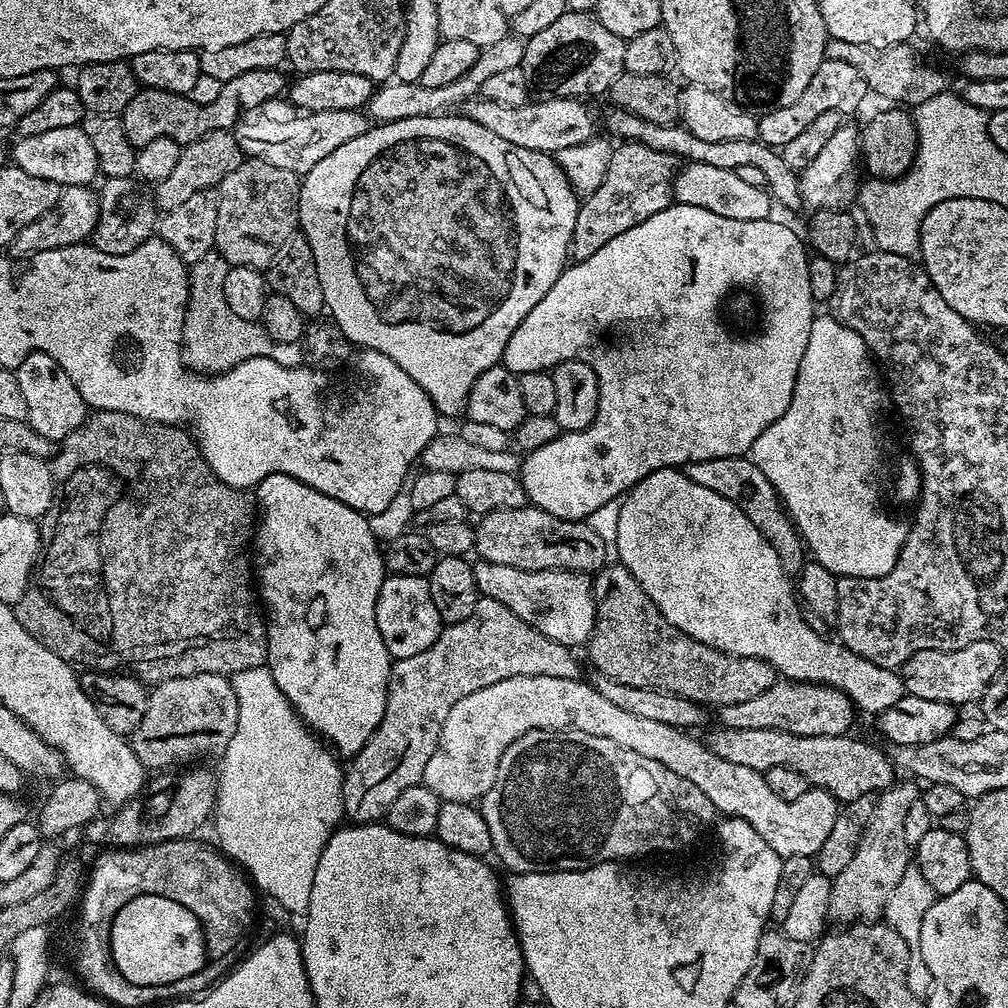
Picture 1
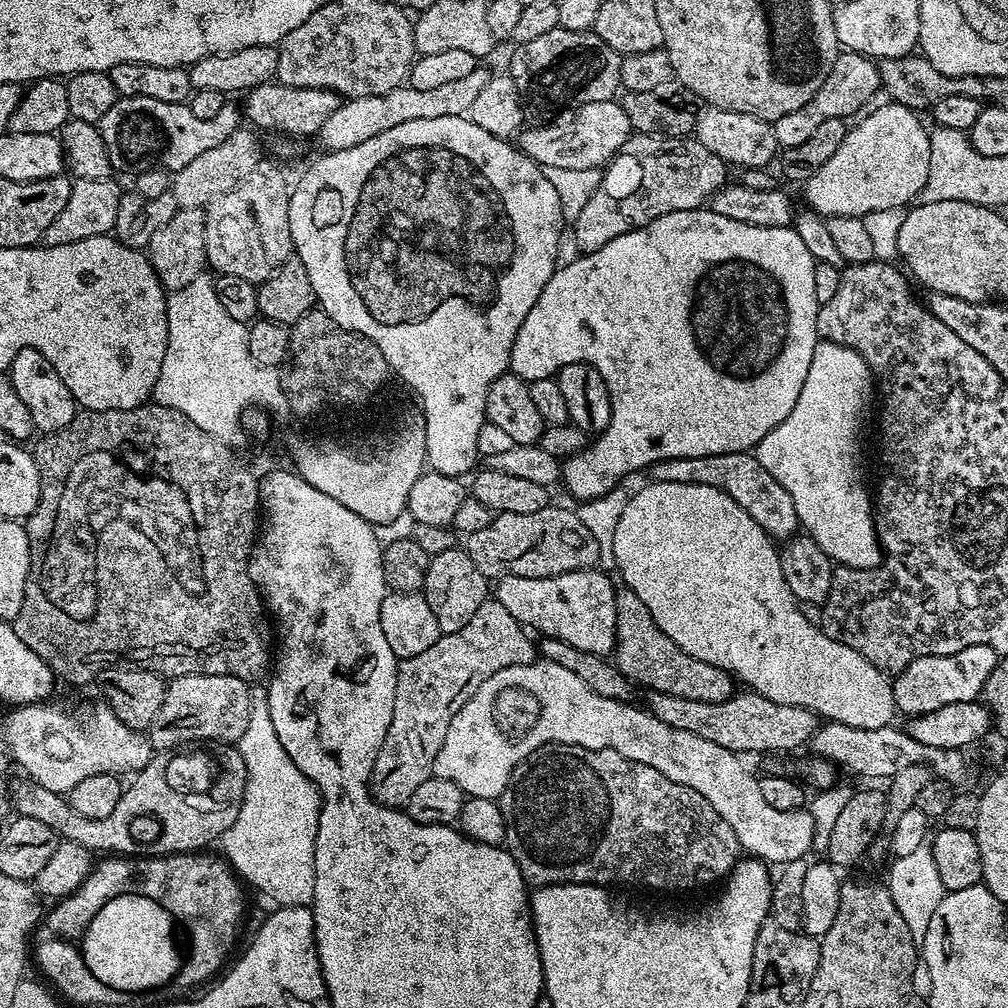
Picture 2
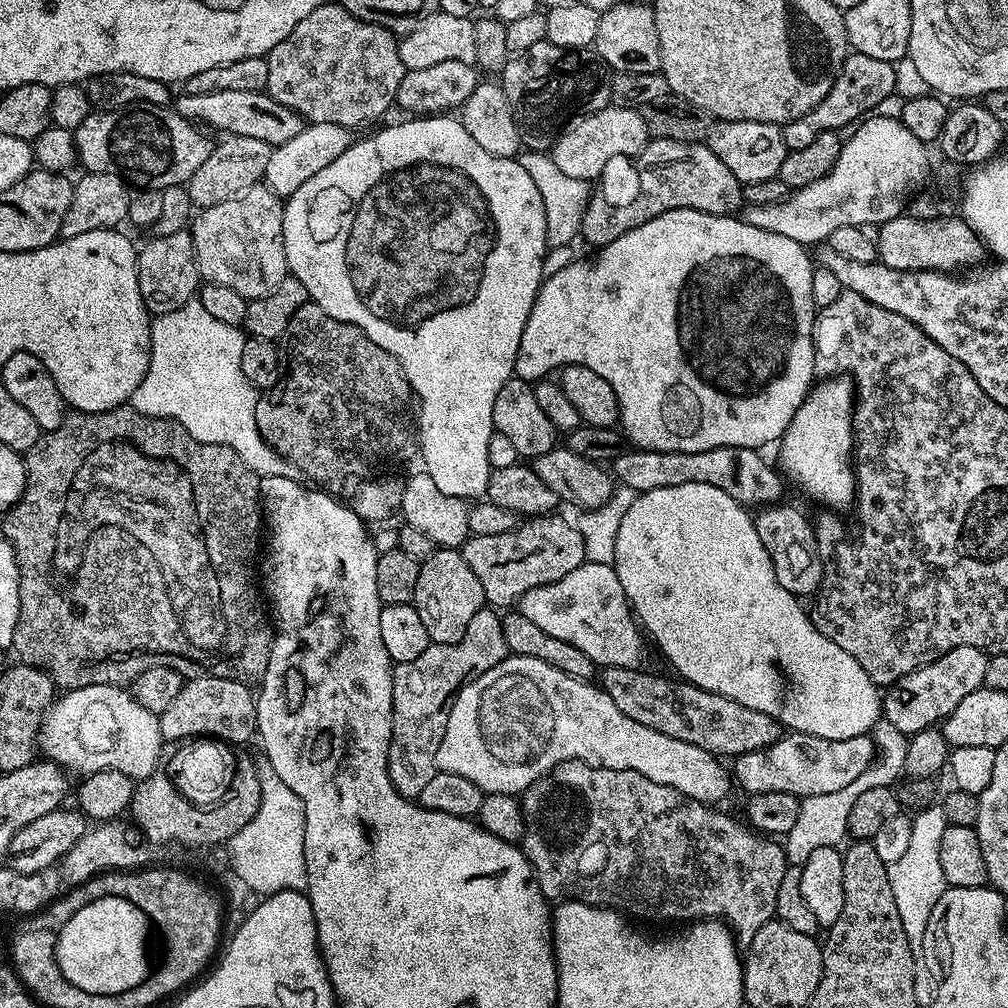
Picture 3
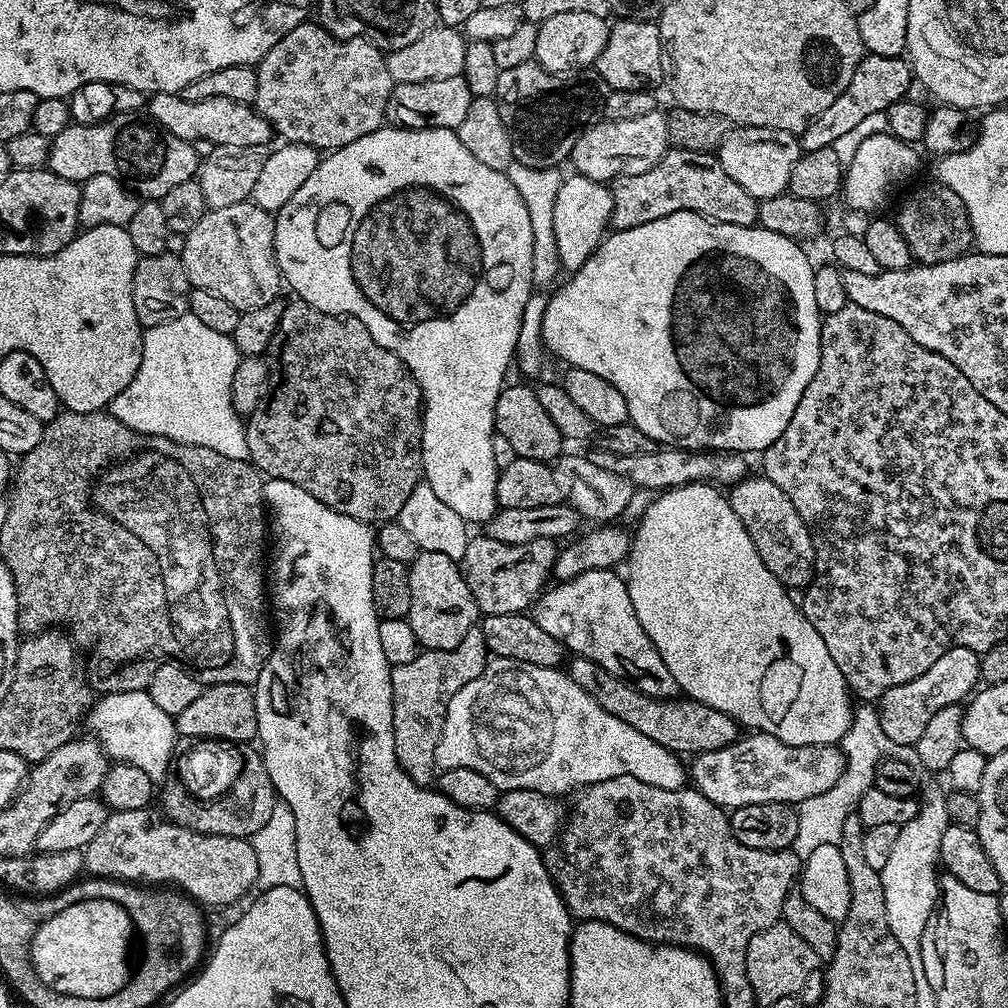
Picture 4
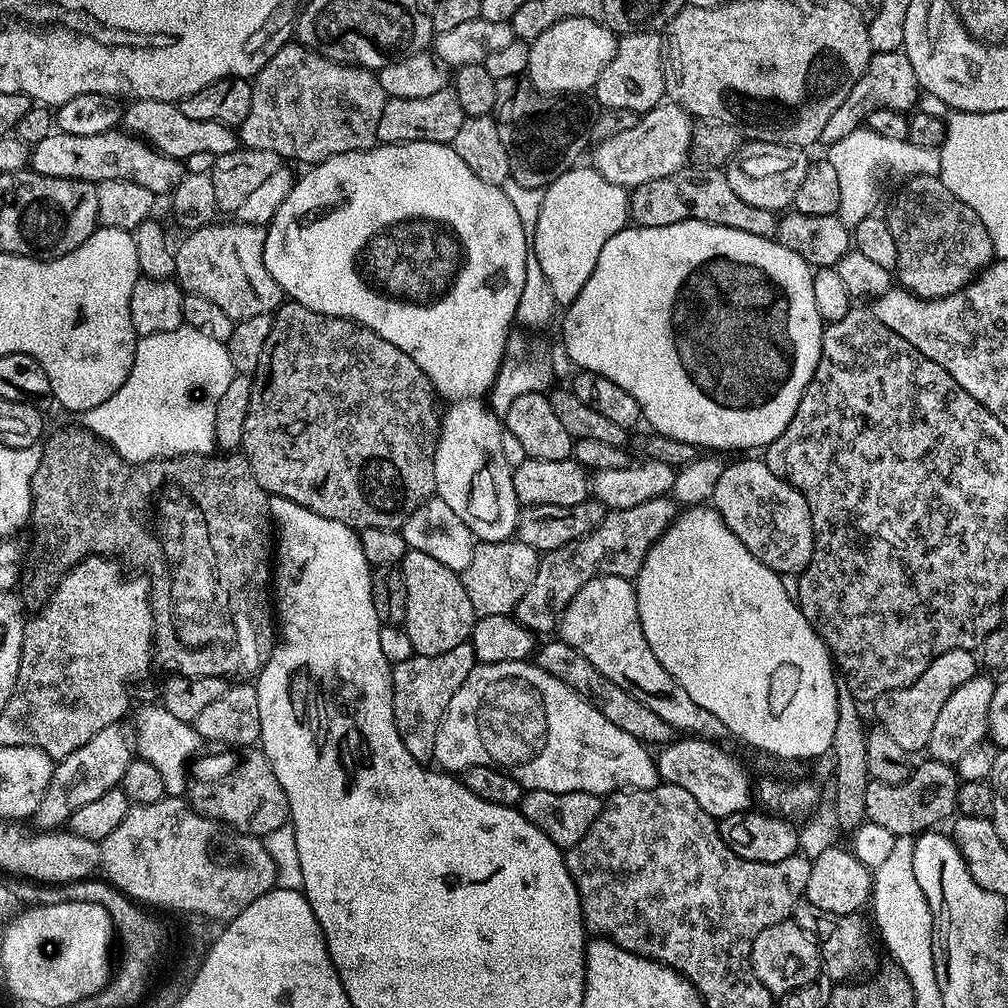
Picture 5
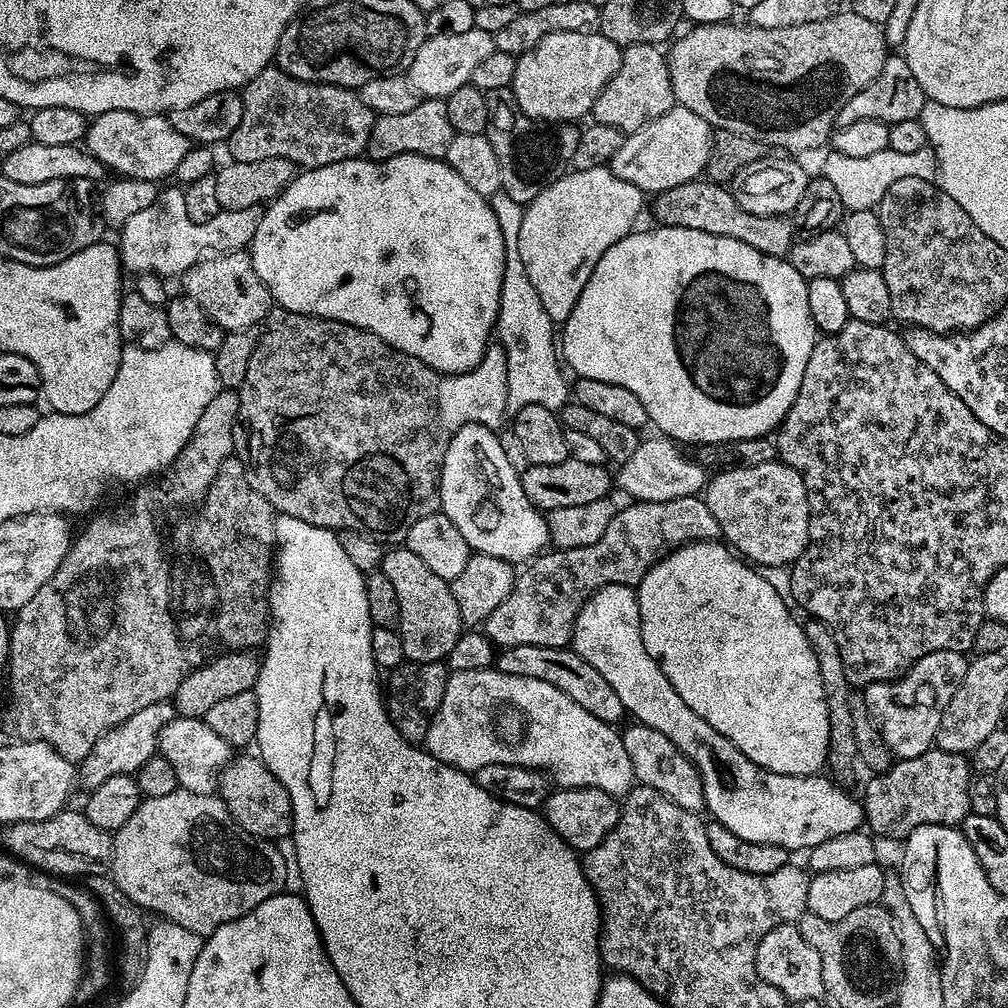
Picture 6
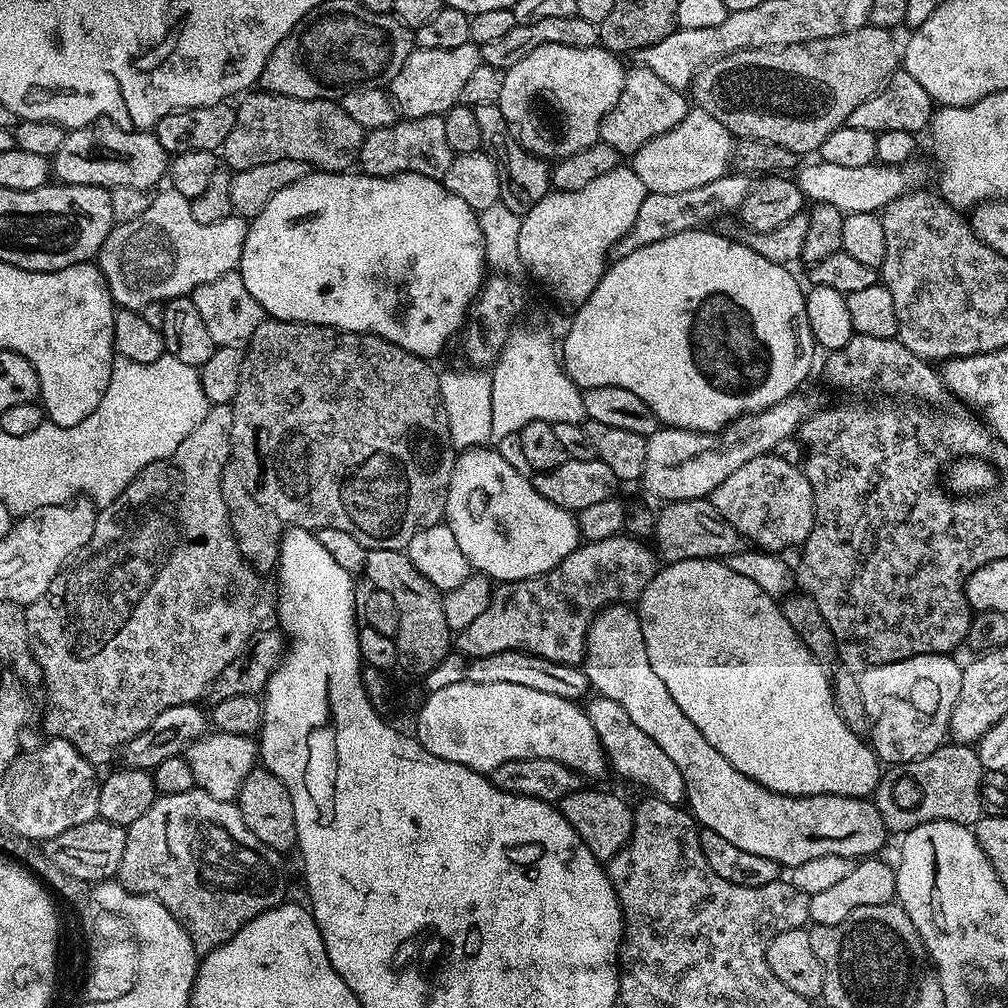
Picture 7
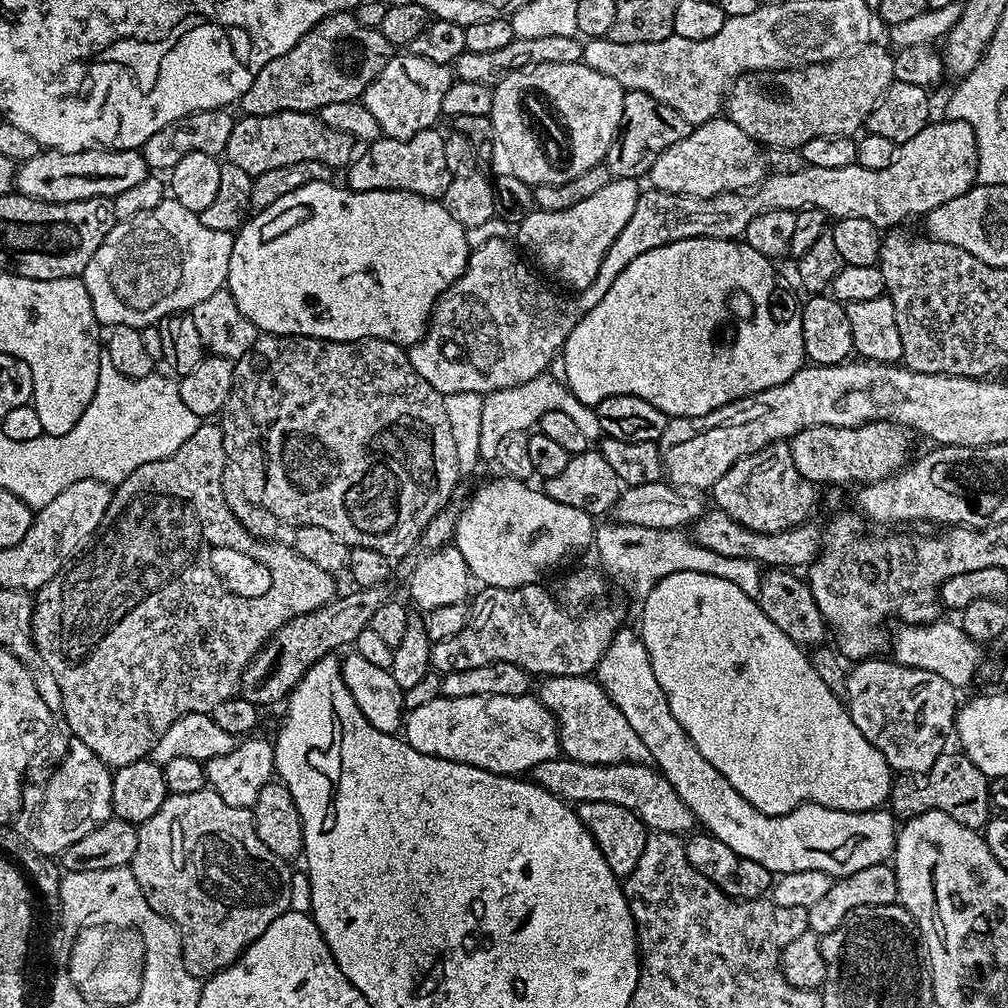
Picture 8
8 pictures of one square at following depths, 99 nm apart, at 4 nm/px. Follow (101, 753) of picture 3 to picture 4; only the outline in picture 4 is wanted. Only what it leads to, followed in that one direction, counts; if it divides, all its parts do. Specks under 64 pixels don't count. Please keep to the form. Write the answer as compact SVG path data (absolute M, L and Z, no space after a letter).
M146 690L101 695L93 703L90 712L91 715L109 716L112 719L112 724L102 725L98 733L109 761L139 766L141 770L146 770L146 774L150 774L153 785L156 786L163 785L169 779L170 769L178 752L176 722L174 717L166 714L166 710L161 710L154 703L154 698L150 698Z

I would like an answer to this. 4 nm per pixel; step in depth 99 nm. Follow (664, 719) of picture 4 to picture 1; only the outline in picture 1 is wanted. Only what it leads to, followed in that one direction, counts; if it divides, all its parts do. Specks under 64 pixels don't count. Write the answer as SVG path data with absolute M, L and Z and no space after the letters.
M777 679L762 694L747 702L719 709L719 723L725 728L738 730L782 730L786 734L803 736L842 736L852 724L852 699L828 684L804 684L801 680Z

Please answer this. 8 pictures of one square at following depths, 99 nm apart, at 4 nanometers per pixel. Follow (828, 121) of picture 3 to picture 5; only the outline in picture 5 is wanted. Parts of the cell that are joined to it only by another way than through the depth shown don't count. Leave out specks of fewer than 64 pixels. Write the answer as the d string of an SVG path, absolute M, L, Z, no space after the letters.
M903 50L875 53L868 63L866 74L862 74L854 90L846 94L846 102L842 102L842 106L838 106L838 110L830 114L830 122L826 122L826 130L822 130L820 140L829 146L846 138L851 131L861 127L876 110L889 108L905 114L911 113L919 105L921 91L918 74L914 74L914 66L910 66L910 58L906 58Z

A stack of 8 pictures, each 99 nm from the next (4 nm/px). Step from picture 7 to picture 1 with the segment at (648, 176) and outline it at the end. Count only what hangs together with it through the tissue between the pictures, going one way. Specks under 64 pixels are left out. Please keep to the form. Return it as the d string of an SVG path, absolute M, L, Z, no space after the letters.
M471 98L464 101L462 112L474 122L486 126L486 130L498 134L498 138L506 138L506 142L514 142L514 146L522 146L526 150L554 154L558 150L566 150L566 146L578 146L593 139L592 116L583 99L544 99L548 100L540 100L537 104L529 102L522 106L506 106L483 98Z

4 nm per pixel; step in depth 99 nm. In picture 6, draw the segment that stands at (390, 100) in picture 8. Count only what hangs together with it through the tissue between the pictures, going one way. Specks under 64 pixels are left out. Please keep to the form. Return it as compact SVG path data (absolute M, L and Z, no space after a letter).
M471 28L466 34L438 34L428 36L422 42L414 62L406 70L406 79L412 85L417 97L429 100L447 98L458 90L458 86L469 83L474 69L478 67L491 52L496 51L496 38L486 30Z

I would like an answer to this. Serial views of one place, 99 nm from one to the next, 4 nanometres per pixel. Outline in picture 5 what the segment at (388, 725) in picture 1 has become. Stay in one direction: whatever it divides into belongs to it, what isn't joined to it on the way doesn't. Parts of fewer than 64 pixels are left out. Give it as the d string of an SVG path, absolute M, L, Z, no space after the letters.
M463 644L462 646L454 646L454 650L446 650L446 654L438 654L437 656L417 656L413 655L406 658L406 662L398 662L392 669L392 713L394 714L394 726L398 726L398 738L402 738L402 746L406 746L406 750L410 750L410 754L414 754L414 758L421 762L431 761L434 757L434 738L438 734L438 726L442 722L442 718L446 714L446 706L450 706L450 698L454 698L454 690L458 690L458 686L462 686L462 682L466 680L470 674L470 670L475 668L477 660L471 644Z

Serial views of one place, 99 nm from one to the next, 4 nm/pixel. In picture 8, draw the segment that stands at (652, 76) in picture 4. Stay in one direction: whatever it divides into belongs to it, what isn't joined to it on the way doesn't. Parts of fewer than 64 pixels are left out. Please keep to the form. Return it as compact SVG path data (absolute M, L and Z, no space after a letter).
M625 91L620 135L606 161L610 174L617 180L639 181L647 177L660 155L670 146L682 142L682 138L689 136L692 130L693 125L688 124L674 106L666 106L666 102L660 102L645 92Z

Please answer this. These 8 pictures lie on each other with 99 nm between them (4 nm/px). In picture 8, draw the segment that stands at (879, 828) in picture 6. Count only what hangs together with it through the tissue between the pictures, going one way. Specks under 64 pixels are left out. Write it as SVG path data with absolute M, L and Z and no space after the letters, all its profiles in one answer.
M945 750L930 770L905 772L893 779L887 803L893 816L905 821L918 814L941 812L950 814L950 818L954 818L954 822L962 822L962 826L983 829L993 815L989 777L984 776L963 751L952 751Z

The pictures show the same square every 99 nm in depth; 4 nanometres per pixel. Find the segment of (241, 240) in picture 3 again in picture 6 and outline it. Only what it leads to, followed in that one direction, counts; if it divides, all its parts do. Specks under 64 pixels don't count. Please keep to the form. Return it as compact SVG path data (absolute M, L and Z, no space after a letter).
M237 250L216 254L211 258L213 260L201 259L200 263L184 273L183 295L194 298L194 302L198 302L198 306L202 306L202 310L206 310L210 319L219 328L223 328L225 333L241 332L263 325L264 319L274 307L274 301L258 278L251 255L247 251Z

